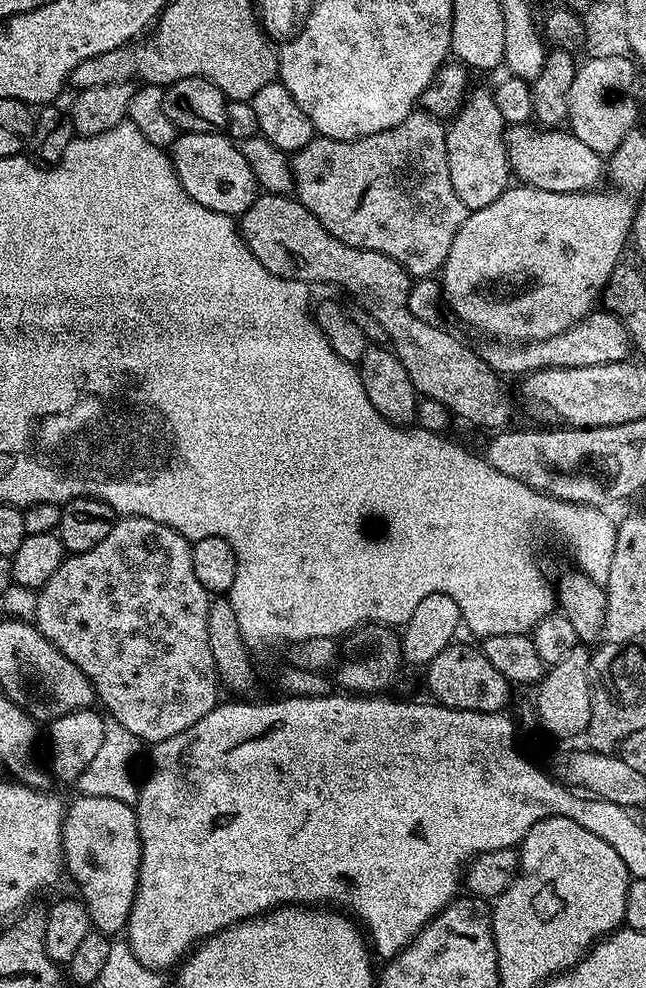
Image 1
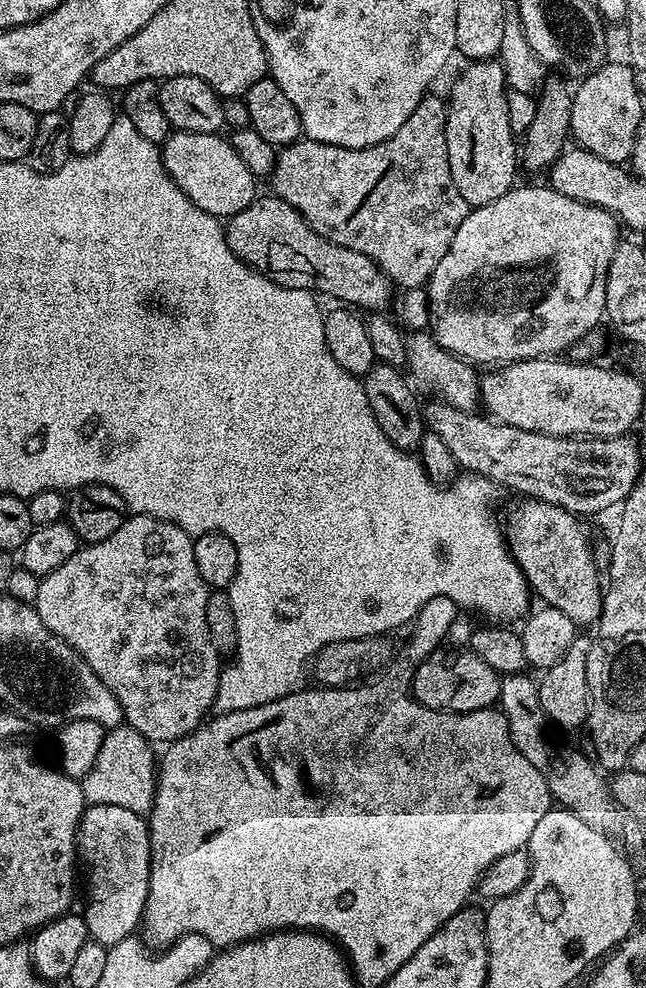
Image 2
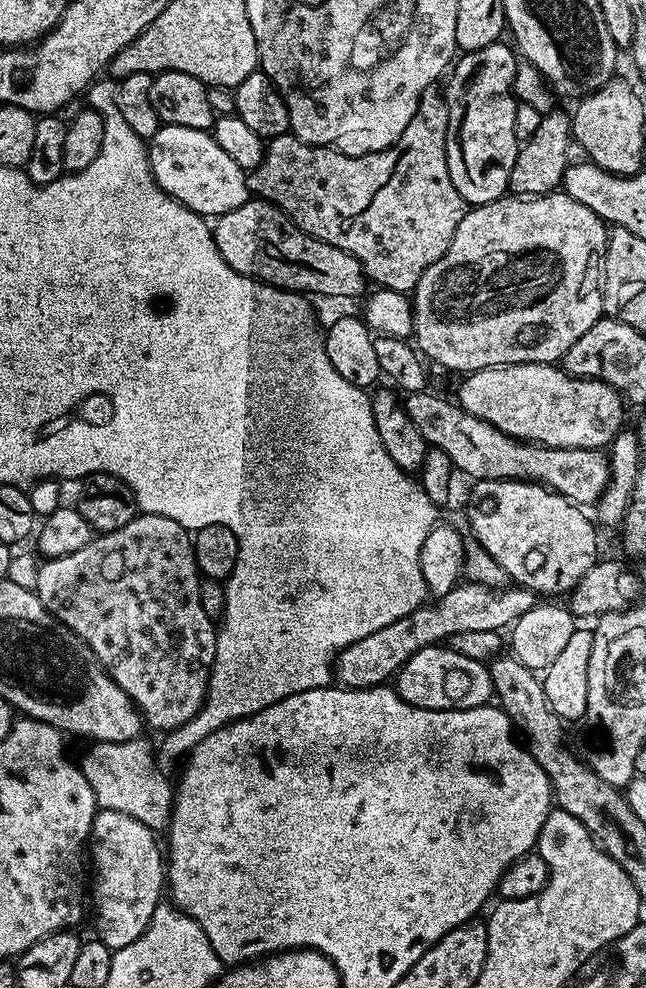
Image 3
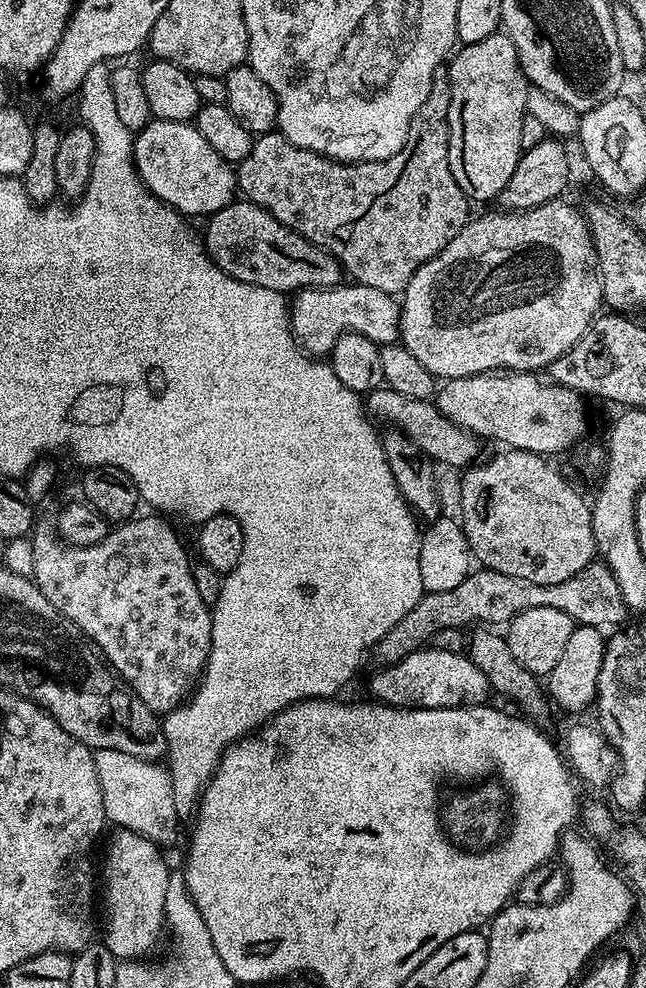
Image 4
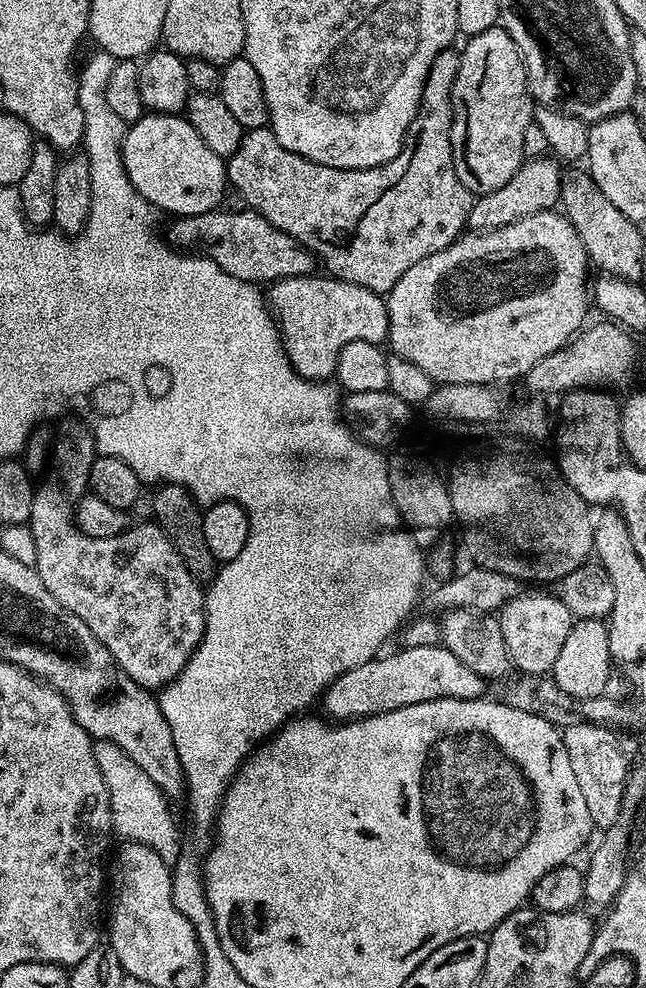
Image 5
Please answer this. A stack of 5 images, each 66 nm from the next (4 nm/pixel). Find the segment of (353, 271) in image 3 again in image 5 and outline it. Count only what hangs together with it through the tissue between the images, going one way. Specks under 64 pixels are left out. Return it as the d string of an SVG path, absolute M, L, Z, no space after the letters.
M217 210L201 216L175 217L166 231L166 239L177 250L200 250L226 274L248 284L271 286L278 280L310 276L317 271L318 261L290 234L278 230L266 218L251 210L224 212Z

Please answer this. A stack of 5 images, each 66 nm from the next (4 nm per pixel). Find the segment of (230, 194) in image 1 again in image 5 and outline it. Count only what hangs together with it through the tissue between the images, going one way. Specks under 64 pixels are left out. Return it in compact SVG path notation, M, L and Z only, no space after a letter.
M183 115L141 116L125 131L120 153L134 190L161 213L172 212L173 217L201 216L221 207L220 199L228 184L225 157L214 154L214 150L198 138L198 130L194 130Z

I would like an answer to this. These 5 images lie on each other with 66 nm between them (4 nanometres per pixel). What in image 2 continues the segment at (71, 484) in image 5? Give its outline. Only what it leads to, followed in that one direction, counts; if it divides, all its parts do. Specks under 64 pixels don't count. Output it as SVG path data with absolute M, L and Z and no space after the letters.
M132 514L122 522L122 526L118 526L118 530L114 530L114 534L110 534L110 538L106 538L97 544L84 544L73 556L66 558L66 562L62 562L62 566L55 568L49 576L43 577L37 586L34 607L42 618L42 622L46 622L49 630L58 638L62 638L88 663L90 670L94 670L94 674L98 674L98 678L110 690L110 694L114 694L114 698L122 706L127 727L138 730L138 734L142 734L146 739L153 742L181 740L185 734L199 728L205 717L213 711L216 695L220 689L222 660L211 644L210 632L206 626L206 602L210 589L204 583L202 574L198 574L198 566L194 562L192 542L193 537L190 533L182 530L170 520L159 520L153 516Z

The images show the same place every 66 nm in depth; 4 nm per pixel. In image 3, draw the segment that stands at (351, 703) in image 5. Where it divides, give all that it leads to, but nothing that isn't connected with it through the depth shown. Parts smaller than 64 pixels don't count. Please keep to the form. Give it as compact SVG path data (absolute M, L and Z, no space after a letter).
M447 646L419 649L394 676L394 690L402 700L426 710L482 708L493 699L492 679L488 664L466 658Z

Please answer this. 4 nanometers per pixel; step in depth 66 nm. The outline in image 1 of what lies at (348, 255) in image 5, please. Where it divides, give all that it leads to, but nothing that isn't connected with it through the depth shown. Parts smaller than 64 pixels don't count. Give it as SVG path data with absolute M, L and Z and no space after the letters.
M413 110L407 118L398 122L398 126L357 140L335 140L317 135L309 144L302 146L302 150L291 153L290 159L295 199L299 200L302 206L306 206L306 210L310 210L310 214L314 214L318 222L322 222L322 226L331 236L346 242L346 246L374 250L378 254L386 254L386 258L394 258L394 262L404 267L413 278L432 278L443 269L450 254L450 246L454 246L454 234L458 234L462 222L470 211L462 202L462 198L454 194L454 186L450 183L450 166L446 162L446 124L443 119L429 116L423 110Z

